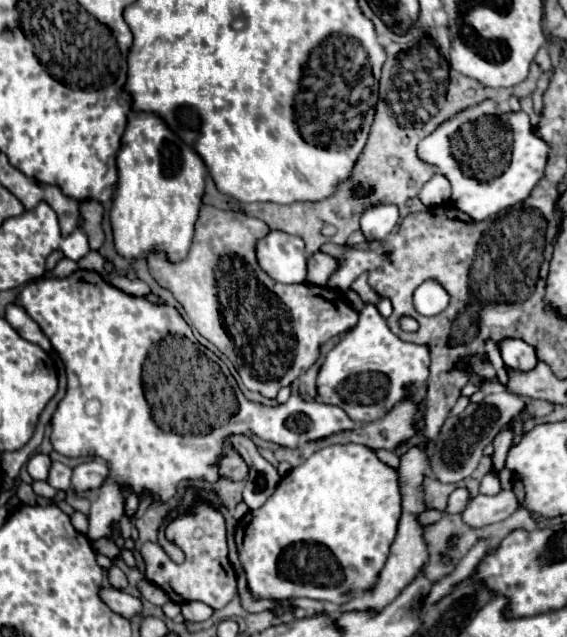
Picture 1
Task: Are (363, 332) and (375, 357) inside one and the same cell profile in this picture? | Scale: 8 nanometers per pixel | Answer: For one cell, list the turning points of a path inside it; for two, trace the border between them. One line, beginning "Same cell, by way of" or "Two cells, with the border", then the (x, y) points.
Same cell, by way of (364, 348)

